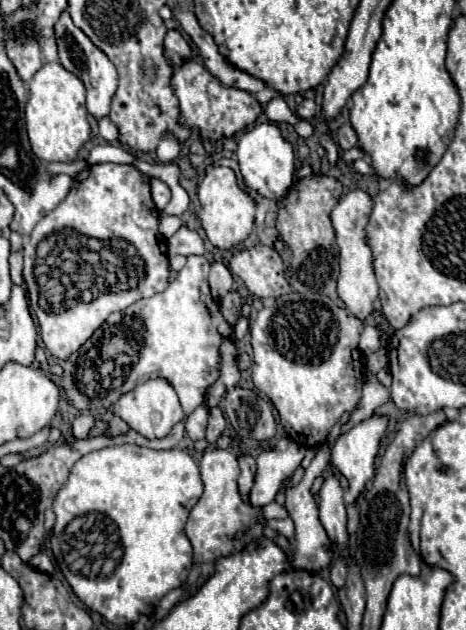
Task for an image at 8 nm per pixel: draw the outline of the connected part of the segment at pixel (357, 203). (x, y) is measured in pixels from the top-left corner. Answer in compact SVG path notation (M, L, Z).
M353 189L345 197L341 197L341 201L337 203L337 207L331 213L331 221L333 221L335 233L337 233L337 245L341 249L341 261L339 261L341 275L337 279L337 293L343 299L343 303L347 305L347 311L353 313L355 317L359 317L361 321L371 315L373 301L379 295L379 285L377 285L375 271L373 271L373 251L367 243L367 231L365 231L365 227L369 223L371 207L373 207L371 197L363 189Z

